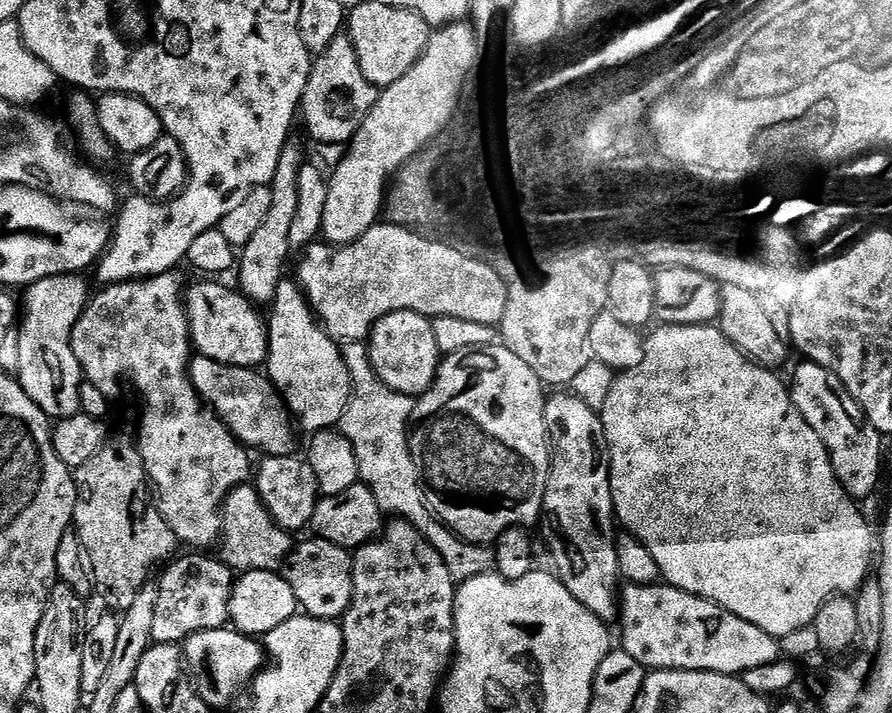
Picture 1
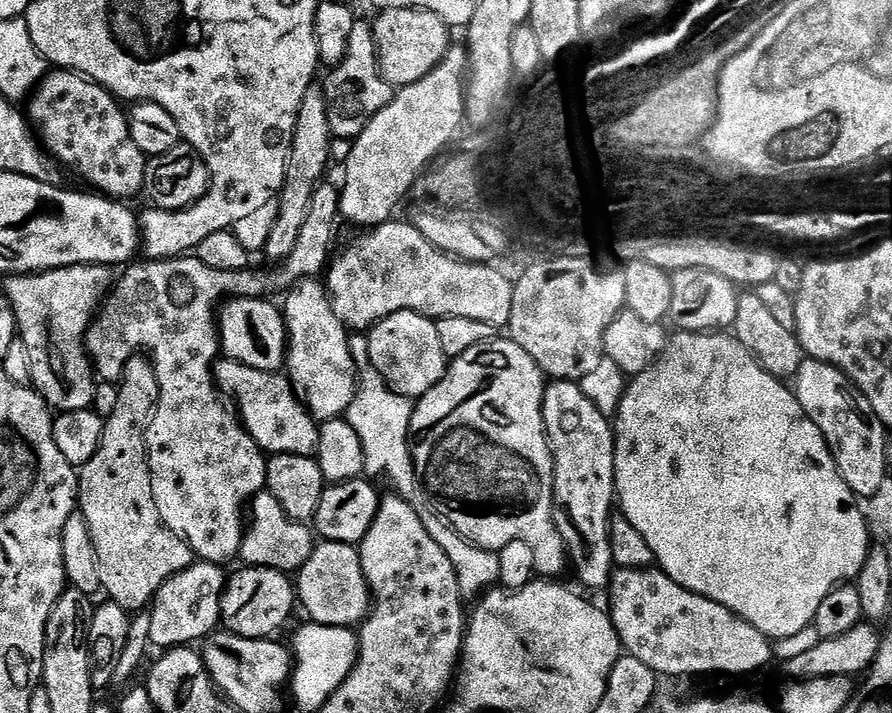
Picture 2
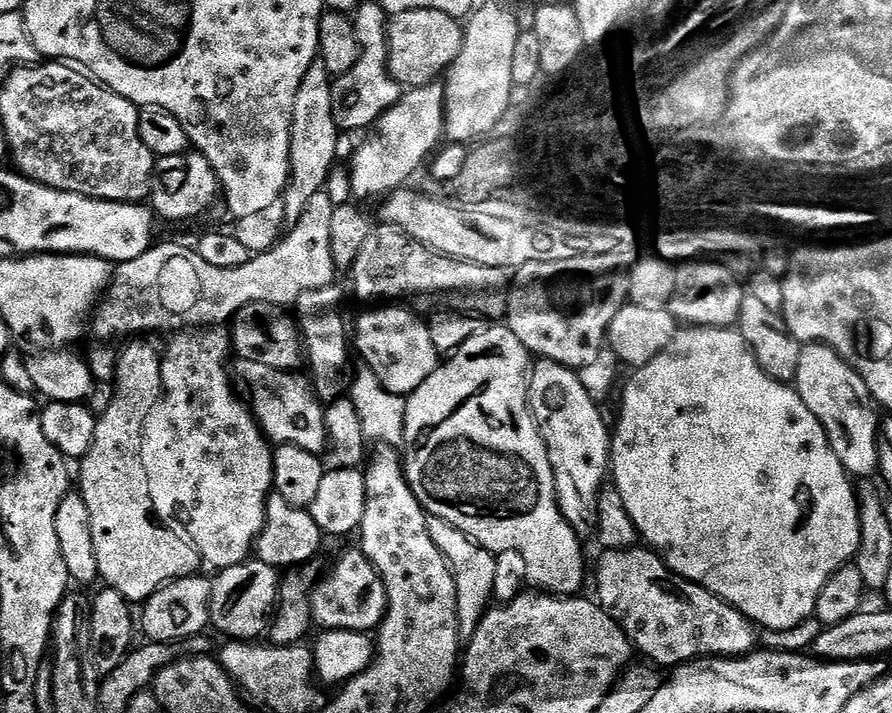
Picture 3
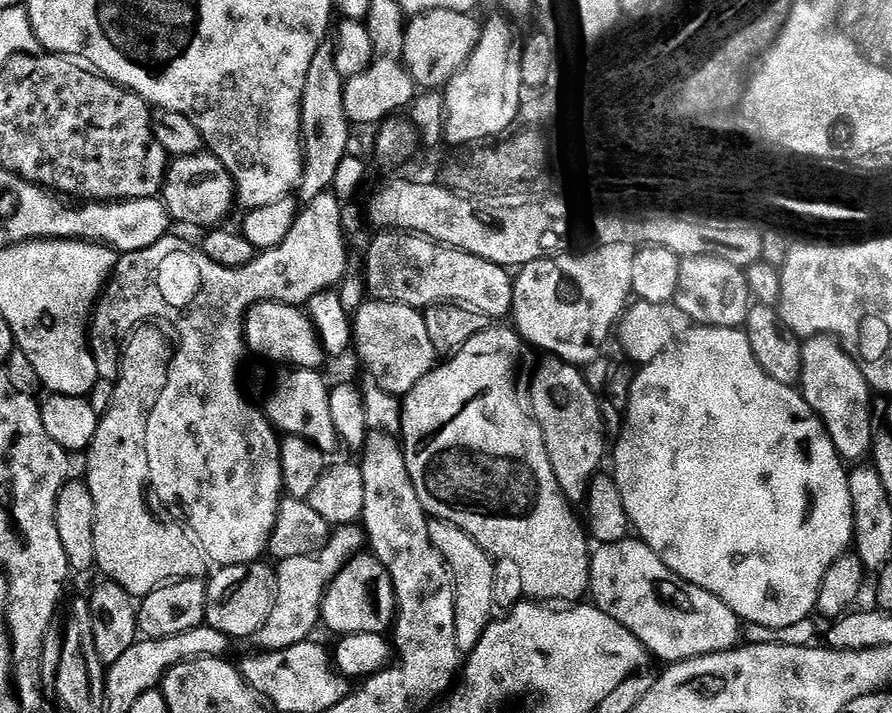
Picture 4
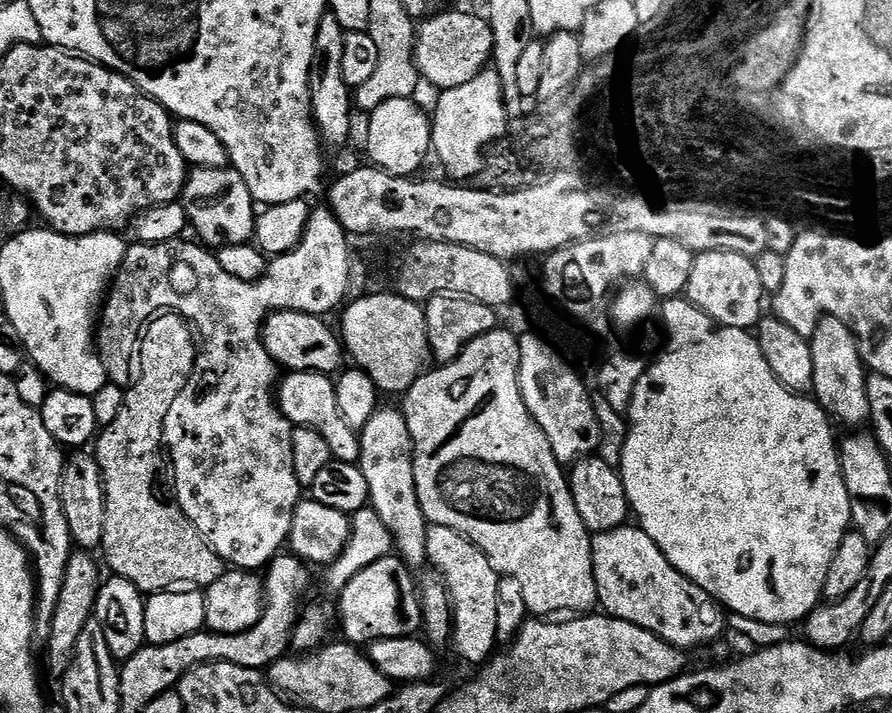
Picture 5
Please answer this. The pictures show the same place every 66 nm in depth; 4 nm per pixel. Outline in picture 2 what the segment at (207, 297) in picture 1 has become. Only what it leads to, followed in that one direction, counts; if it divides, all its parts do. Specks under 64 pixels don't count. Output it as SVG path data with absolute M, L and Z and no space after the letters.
M268 298L229 299L218 312L218 348L227 359L237 360L254 370L280 372L286 360L286 333L281 309L277 305L275 308Z

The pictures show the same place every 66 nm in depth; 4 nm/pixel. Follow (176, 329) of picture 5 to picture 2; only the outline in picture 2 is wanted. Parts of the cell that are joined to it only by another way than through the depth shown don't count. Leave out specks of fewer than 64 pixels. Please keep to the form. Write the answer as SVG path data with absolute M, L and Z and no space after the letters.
M140 354L133 355L123 368L124 377L121 378L120 384L118 383L116 405L112 413L103 421L94 458L90 458L78 472L80 482L78 512L84 518L92 546L96 551L100 588L108 591L106 596L109 601L127 610L133 610L133 608L147 609L156 599L156 591L174 574L191 566L194 557L188 543L182 537L174 535L160 520L152 493L148 460L144 456L142 425L149 419L158 396L154 369Z

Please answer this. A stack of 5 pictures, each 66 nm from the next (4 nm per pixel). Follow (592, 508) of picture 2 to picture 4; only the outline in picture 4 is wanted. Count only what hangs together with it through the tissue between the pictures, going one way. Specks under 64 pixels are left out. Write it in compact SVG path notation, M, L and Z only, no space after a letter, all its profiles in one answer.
M544 358L532 376L530 411L544 435L554 478L558 478L558 486L569 502L587 497L588 483L601 471L600 463L604 460L604 416L596 398L597 393L587 384L583 371L565 360Z

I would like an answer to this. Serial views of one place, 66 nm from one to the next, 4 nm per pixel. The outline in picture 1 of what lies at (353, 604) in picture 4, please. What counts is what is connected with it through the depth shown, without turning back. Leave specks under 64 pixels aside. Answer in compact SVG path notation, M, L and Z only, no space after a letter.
M319 538L293 547L282 575L294 592L297 605L307 615L319 620L339 621L347 610L353 594L350 585L350 556L343 548Z

